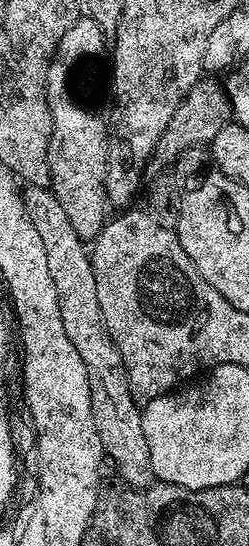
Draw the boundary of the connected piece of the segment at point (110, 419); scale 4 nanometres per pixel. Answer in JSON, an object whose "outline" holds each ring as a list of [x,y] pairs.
{"outline":[[[28,187],[22,196],[30,223],[34,223],[34,231],[42,235],[42,247],[46,247],[46,264],[50,266],[50,279],[54,279],[54,291],[58,291],[62,327],[66,327],[66,335],[70,343],[74,343],[74,351],[82,355],[82,363],[88,365],[94,427],[104,448],[104,456],[116,464],[123,484],[133,489],[144,489],[153,484],[154,474],[146,431],[142,427],[142,409],[132,398],[122,355],[102,319],[102,307],[98,307],[98,283],[94,283],[89,246],[85,238],[70,227],[70,219],[66,219],[66,211],[62,211],[62,203],[58,203],[51,188]]]}

